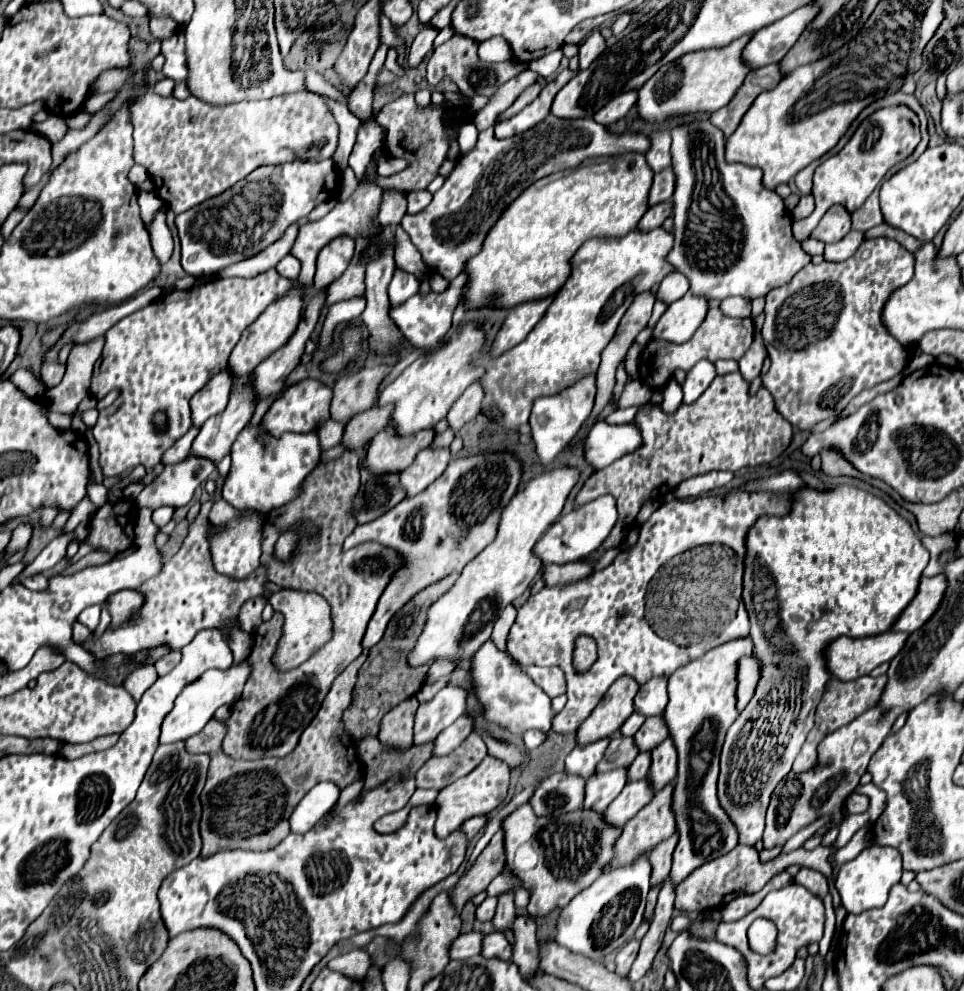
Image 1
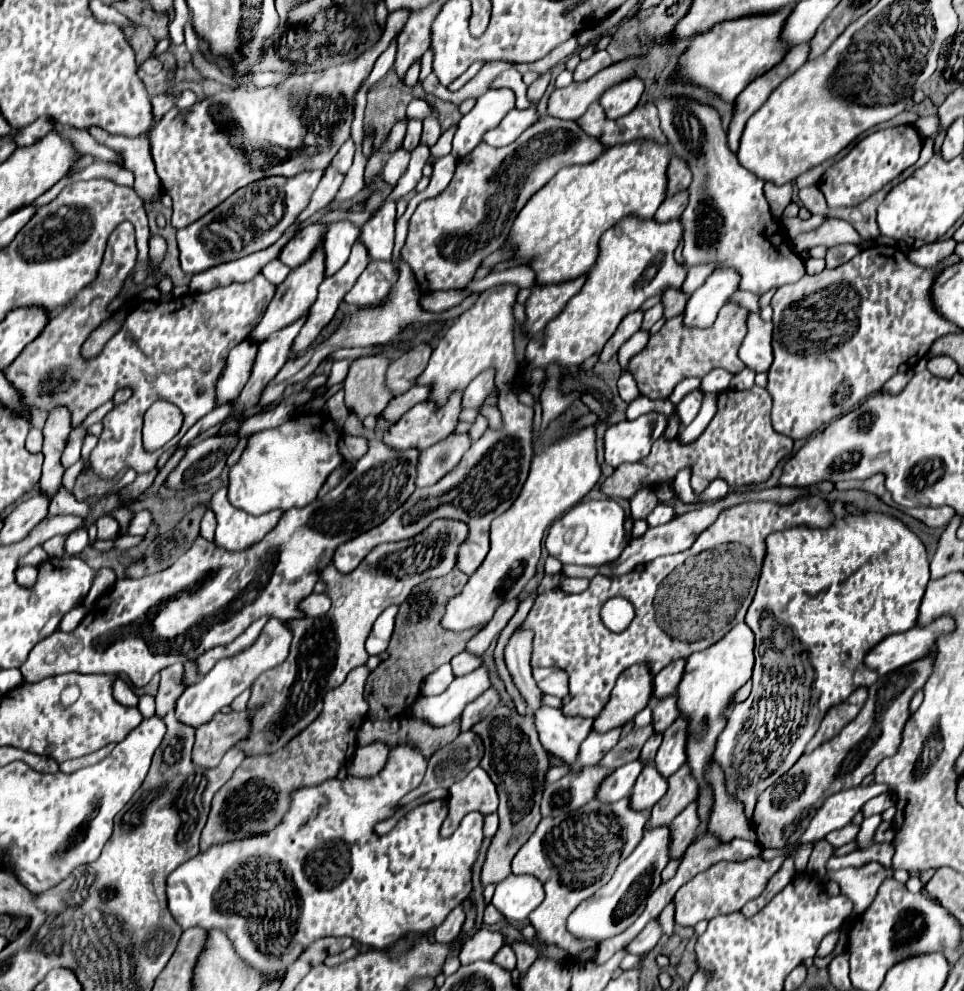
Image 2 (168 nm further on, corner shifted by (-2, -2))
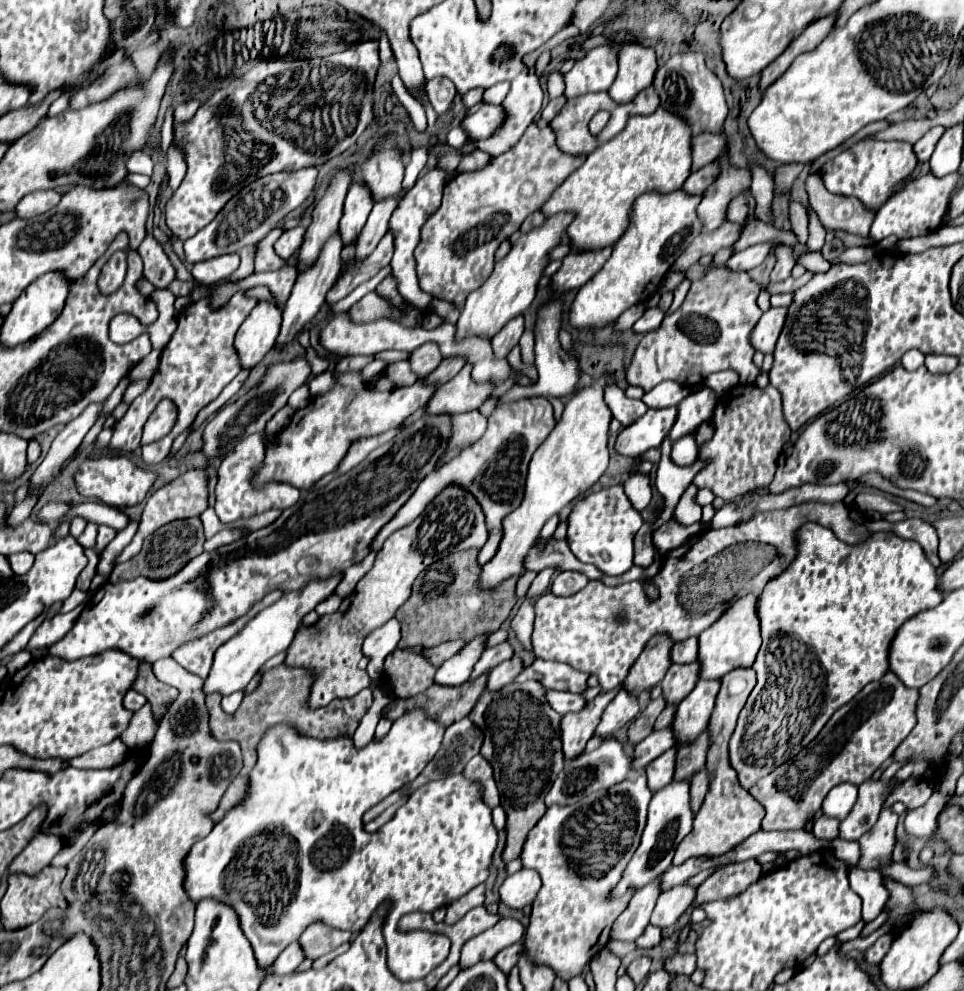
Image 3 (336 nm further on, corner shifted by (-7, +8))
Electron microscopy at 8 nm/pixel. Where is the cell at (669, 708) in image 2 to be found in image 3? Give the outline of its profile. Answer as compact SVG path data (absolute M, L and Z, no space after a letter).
M699 662L673 664L661 682L667 704L679 704L685 696L689 696L697 682L699 682Z

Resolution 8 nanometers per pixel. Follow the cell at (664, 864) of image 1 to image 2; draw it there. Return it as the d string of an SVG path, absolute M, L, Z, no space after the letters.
M692 802L670 824L670 832L672 832L670 834L670 860L682 858L684 850L696 836L696 826L698 826L698 814L696 814L696 802Z

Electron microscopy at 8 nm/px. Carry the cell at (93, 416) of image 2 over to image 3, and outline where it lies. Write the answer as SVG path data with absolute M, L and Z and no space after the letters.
M135 380L135 382L131 382L131 384L129 384L129 388L125 390L123 402L131 404L139 394L143 394L143 392L147 390L147 386L149 386L149 380Z

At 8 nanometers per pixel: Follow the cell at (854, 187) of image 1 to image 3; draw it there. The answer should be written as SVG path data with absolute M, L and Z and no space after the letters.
M863 140L853 144L851 148L843 150L839 156L821 164L819 172L825 182L825 188L833 194L855 196L861 204L877 212L891 196L895 196L915 170L915 154L913 146L907 142L879 142L879 140Z

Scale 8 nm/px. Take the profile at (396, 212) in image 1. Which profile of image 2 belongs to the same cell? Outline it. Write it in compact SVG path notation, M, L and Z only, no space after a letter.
M402 148L396 150L396 152L388 158L388 164L386 164L384 172L382 172L384 182L390 184L390 186L394 186L394 184L398 182L398 178L406 172L408 162L410 162L410 152L408 152L408 150L402 150Z

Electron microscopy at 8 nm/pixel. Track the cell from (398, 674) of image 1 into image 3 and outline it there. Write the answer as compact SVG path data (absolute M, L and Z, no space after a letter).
M477 548L453 552L451 556L443 556L417 576L411 598L395 614L397 620L401 622L401 630L405 630L403 640L407 640L407 648L413 646L431 648L457 638L469 642L483 632L499 630L499 626L507 620L509 612L517 604L515 596L517 578L505 580L499 588L491 590L479 588L477 580L481 566L477 564L477 554L479 554Z

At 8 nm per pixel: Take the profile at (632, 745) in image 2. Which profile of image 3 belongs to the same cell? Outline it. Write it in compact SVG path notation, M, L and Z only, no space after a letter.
M659 696L657 700L651 700L647 704L647 708L641 712L639 718L635 718L631 722L631 726L629 726L631 744L639 744L645 736L649 736L653 732L653 724L655 724L659 712L663 710L663 706L665 706L665 700L663 700L663 696Z

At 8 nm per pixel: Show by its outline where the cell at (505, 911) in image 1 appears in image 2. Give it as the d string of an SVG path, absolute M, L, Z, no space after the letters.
M520 940L512 942L512 950L516 952L518 970L520 970L520 972L524 972L524 970L536 960L536 956L538 956L538 952L536 952L534 946L530 946L530 944L526 944L526 942L520 942Z

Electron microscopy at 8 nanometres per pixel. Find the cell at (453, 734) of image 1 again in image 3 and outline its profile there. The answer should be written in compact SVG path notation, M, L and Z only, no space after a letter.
M513 656L501 664L497 664L491 674L489 674L489 682L487 682L487 690L493 692L493 690L499 690L503 688L505 684L513 682L513 678L523 670L523 660L519 656Z

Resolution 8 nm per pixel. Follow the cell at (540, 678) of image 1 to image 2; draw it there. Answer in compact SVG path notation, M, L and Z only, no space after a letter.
M534 668L534 682L544 694L552 694L558 698L568 696L568 678L564 670L558 668Z

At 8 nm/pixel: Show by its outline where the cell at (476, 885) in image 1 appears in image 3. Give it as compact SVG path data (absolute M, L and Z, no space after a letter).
M535 680L523 684L511 682L501 690L483 692L469 714L469 720L479 726L485 736L481 754L495 770L501 806L507 812L507 846L503 850L505 862L519 858L527 834L547 810L543 798L549 792L555 776L563 770L559 728L561 716L547 704L543 692L545 688Z

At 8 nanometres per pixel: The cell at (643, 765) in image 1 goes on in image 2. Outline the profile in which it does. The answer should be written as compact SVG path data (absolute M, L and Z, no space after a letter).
M652 734L652 738L644 744L644 748L640 752L640 760L644 764L652 764L654 762L654 756L656 756L656 750L658 750L660 742L662 742L662 734Z

